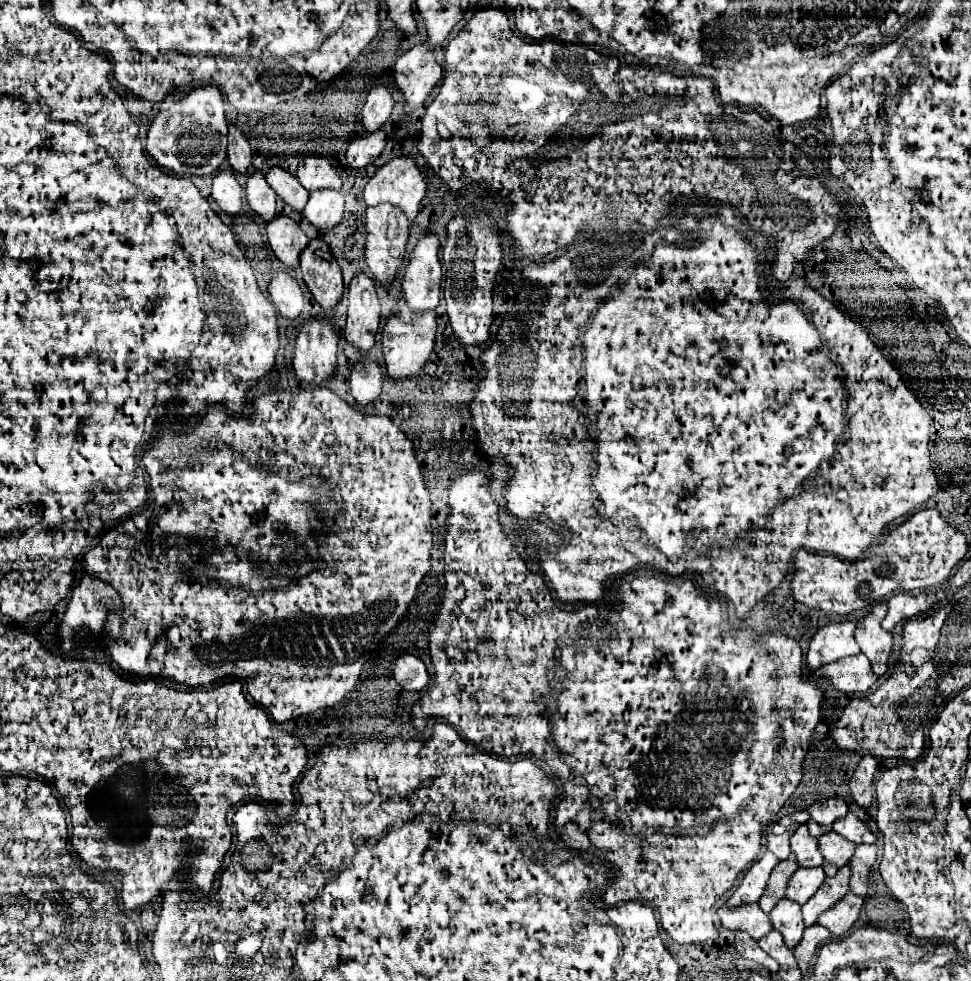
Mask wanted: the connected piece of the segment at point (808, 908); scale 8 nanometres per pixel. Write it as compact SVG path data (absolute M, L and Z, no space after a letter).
M827 883L801 907L801 911L803 911L803 919L805 919L805 925L809 927L809 925L815 925L815 921L817 921L817 917L825 911L825 909L829 909L831 905L827 905Z

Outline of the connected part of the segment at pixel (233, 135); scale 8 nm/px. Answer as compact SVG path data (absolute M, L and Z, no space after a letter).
M229 123L229 145L227 145L227 161L231 163L231 167L239 173L247 173L249 165L251 165L251 145L247 135L235 127L233 123Z

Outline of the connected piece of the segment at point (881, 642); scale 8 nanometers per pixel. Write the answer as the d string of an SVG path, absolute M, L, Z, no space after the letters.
M887 601L873 605L873 609L857 623L855 641L861 647L861 653L871 661L871 669L875 675L887 673L887 661L893 645L893 637L889 631L881 629L881 619L887 613Z

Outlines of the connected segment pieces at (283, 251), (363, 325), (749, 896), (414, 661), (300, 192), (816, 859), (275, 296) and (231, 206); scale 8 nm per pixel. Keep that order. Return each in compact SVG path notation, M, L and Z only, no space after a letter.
M287 215L273 217L273 221L267 223L267 235L277 259L287 267L297 267L299 253L305 249L305 243L309 243L309 237L303 235L299 223Z
M357 273L347 287L349 311L345 339L361 349L369 349L375 343L379 327L379 299L375 281L365 273Z
M765 853L759 861L755 861L751 865L751 869L745 873L741 885L735 889L735 893L727 899L729 907L735 905L743 905L743 903L755 903L759 901L759 897L763 895L763 889L767 887L769 875L773 871L773 867L779 863L779 859L773 853Z
M401 655L393 667L395 681L409 691L421 691L429 683L429 673L423 661L415 655Z
M271 167L265 175L267 183L273 187L273 191L285 201L289 203L295 211L303 211L307 199L309 199L309 191L301 189L301 183L297 181L297 177L293 177L291 173L287 173L283 167Z
M801 825L791 837L791 851L797 855L799 867L819 867L823 857L817 849L817 839L813 839L807 831L807 825Z
M283 269L273 275L273 279L269 281L267 291L269 291L273 303L277 305L277 311L283 317L291 317L293 319L305 307L305 297L303 297L303 291L301 291L299 283Z
M221 169L213 179L213 199L219 203L221 211L235 215L241 211L241 197L243 189L231 169Z

